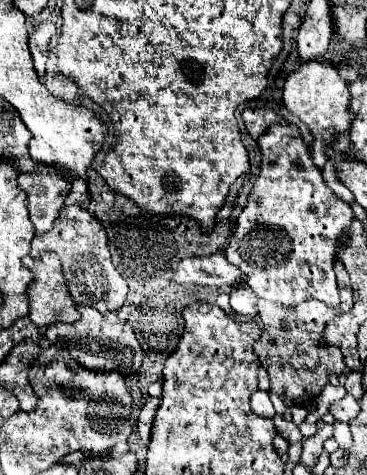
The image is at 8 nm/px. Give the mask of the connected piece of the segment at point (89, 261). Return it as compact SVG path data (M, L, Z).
M81 206L61 208L53 228L43 236L35 236L31 242L33 258L43 256L45 252L55 252L59 256L63 264L63 276L71 290L71 298L77 306L91 306L99 310L101 314L115 312L123 306L125 296L129 292L127 282L123 280L123 276L115 270L111 262L103 226L87 210L83 210Z

